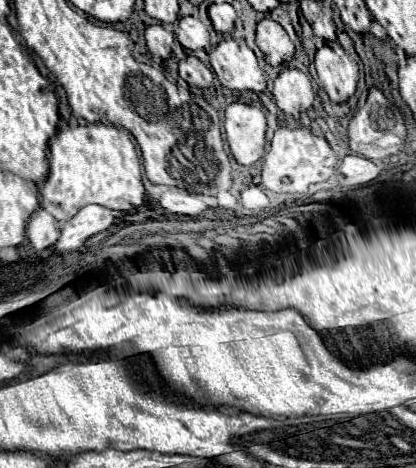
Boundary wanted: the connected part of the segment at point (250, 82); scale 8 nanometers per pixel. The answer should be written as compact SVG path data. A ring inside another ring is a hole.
M234 39L218 43L210 53L210 65L218 81L236 91L266 91L266 75L258 65L254 51Z

